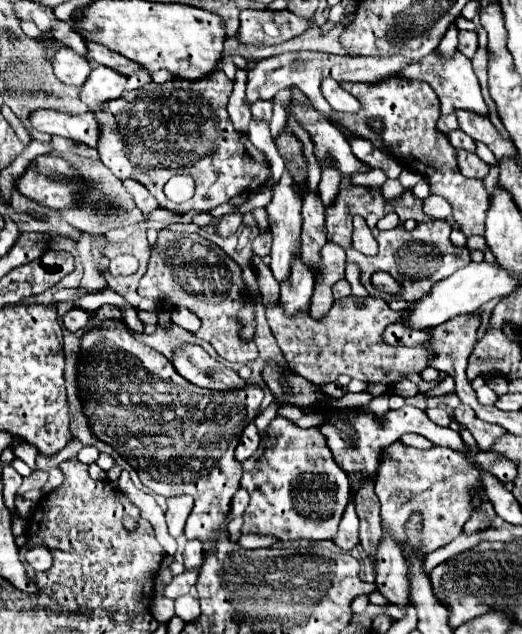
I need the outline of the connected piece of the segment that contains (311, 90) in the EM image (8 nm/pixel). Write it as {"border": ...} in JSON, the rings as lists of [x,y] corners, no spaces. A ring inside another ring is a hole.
{"border":[[[297,51],[297,53],[281,53],[269,59],[261,59],[249,69],[247,79],[247,103],[255,103],[259,99],[273,99],[277,91],[297,85],[311,101],[316,109],[321,111],[329,123],[333,111],[329,103],[324,100],[321,93],[321,81],[331,77],[335,81],[381,81],[381,79],[393,79],[406,65],[412,63],[412,59],[400,54],[385,57],[351,57],[351,55],[329,55],[321,51]]]}

